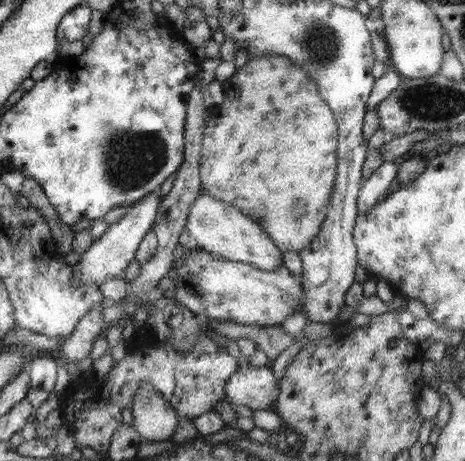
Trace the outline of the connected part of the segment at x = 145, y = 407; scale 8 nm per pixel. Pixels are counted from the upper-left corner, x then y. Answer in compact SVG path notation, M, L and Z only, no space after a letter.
M143 385L139 391L136 391L130 408L132 408L134 416L133 426L143 440L168 443L176 428L178 428L179 414L172 408L170 402L164 400L162 394L154 390L151 385Z

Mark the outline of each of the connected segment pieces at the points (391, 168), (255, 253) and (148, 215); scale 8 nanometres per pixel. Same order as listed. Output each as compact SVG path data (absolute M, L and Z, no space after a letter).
M384 161L372 176L363 179L359 190L359 214L364 216L378 200L390 192L389 188L392 186L392 181L397 178L398 169L394 161Z
M210 193L198 194L194 204L190 206L185 230L190 234L195 248L204 250L221 260L239 261L267 272L283 267L283 251L268 236L267 231L241 209Z
M158 189L150 195L146 195L146 198L139 199L138 202L130 206L126 215L118 222L110 224L104 231L104 235L95 240L92 247L81 256L80 263L73 266L76 273L76 283L100 286L103 282L121 279L125 269L135 260L136 252L144 236L148 231L152 231L154 220L157 220L158 206L160 206L162 199Z

